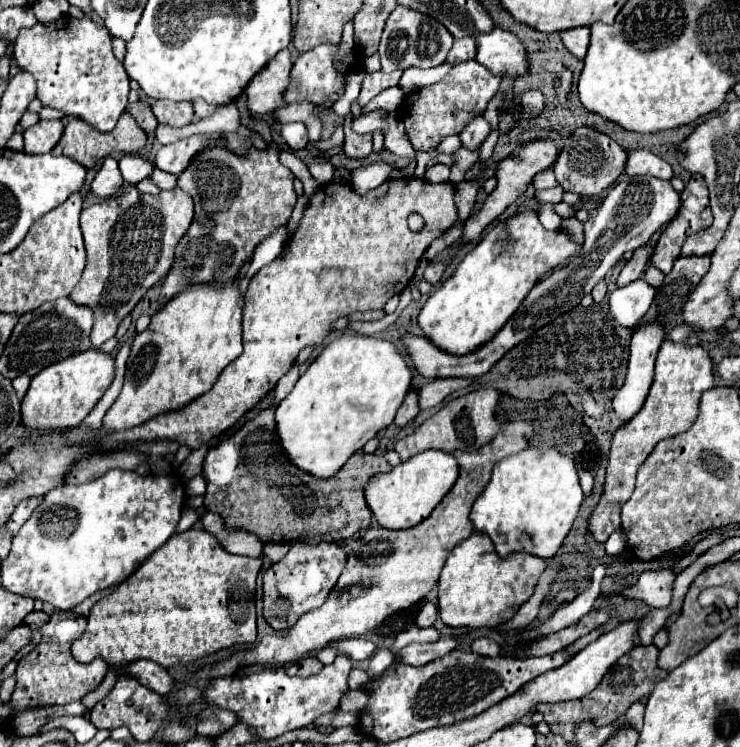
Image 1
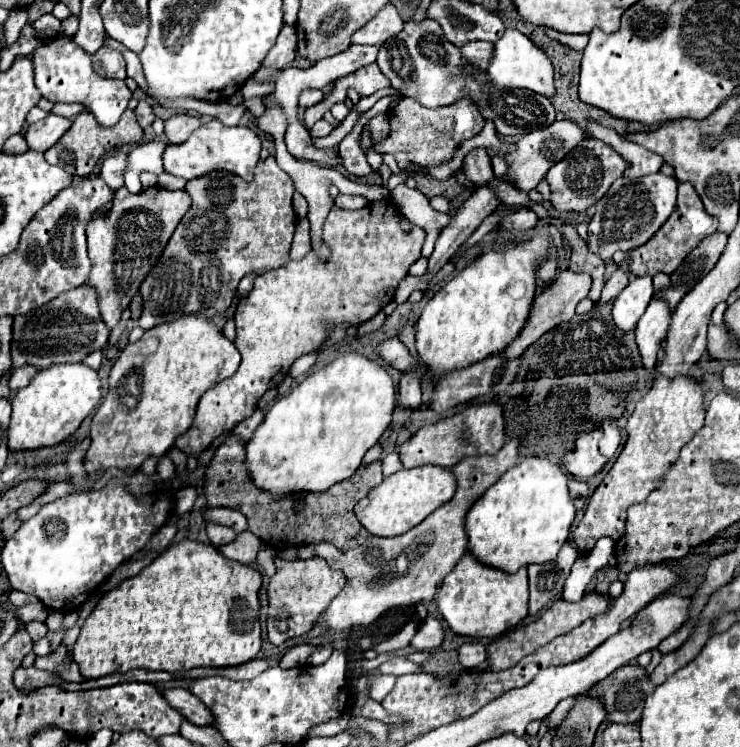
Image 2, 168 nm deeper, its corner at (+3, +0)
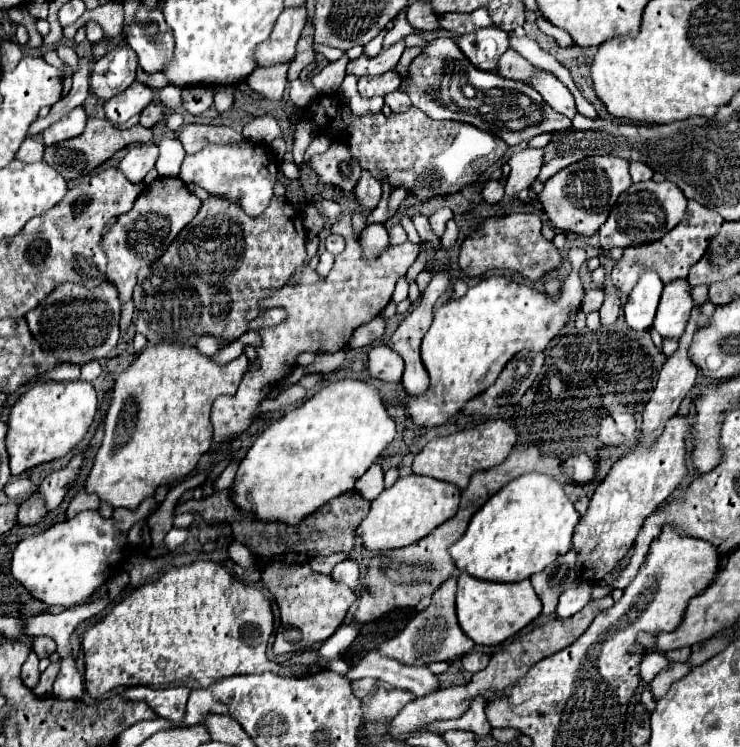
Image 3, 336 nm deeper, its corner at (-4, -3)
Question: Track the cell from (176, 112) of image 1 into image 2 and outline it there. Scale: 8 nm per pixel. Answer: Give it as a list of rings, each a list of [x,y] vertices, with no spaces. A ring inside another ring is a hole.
[[[175,114],[175,116],[171,116],[171,118],[165,120],[165,136],[167,136],[167,140],[171,144],[181,144],[199,126],[201,126],[199,118],[189,116],[189,114]]]

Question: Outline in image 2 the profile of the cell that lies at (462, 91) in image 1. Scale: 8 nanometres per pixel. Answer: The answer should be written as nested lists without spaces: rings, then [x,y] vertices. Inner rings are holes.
[[[463,96],[447,106],[425,108],[415,98],[403,98],[391,112],[389,112],[391,134],[385,142],[375,144],[377,152],[389,152],[395,156],[399,168],[403,170],[409,162],[419,166],[437,166],[451,158],[455,146],[475,134],[481,132],[485,120],[479,114],[479,106],[471,102],[471,96]]]

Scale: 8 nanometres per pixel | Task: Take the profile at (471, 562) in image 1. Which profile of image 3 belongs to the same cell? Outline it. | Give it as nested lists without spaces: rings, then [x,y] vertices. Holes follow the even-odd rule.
[[[460,573],[456,613],[460,627],[476,645],[494,647],[532,623],[542,613],[542,603],[538,601],[538,595],[534,593],[528,579],[520,583],[492,583],[470,577],[468,573]]]

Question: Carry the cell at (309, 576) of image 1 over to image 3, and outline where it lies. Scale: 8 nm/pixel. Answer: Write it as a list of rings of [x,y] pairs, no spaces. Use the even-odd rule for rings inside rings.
[[[272,563],[272,565],[268,565],[262,571],[262,585],[272,593],[274,601],[276,601],[276,605],[280,609],[280,621],[282,621],[282,625],[278,627],[278,633],[276,633],[274,655],[284,655],[284,653],[292,653],[292,651],[296,653],[296,651],[302,651],[306,647],[312,647],[314,643],[326,641],[342,625],[342,621],[346,617],[346,611],[356,601],[356,595],[354,595],[354,591],[348,585],[334,581],[330,575],[314,573],[308,563],[304,563],[304,565]]]

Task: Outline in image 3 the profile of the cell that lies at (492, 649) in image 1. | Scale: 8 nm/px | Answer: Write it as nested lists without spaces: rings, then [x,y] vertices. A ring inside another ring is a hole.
[[[472,651],[462,657],[462,667],[464,667],[464,671],[478,673],[488,665],[488,661],[490,661],[490,655],[486,651]]]

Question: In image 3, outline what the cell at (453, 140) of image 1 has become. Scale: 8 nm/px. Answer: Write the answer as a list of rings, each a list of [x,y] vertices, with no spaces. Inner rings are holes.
[[[399,187],[392,191],[388,203],[389,218],[392,218],[397,213],[399,204],[405,199],[407,193],[408,192],[403,187]]]

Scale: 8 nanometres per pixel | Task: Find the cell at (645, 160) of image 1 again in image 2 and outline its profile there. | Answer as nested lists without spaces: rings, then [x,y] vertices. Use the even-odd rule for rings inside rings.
[[[589,124],[589,134],[599,140],[603,138],[609,146],[613,146],[623,156],[623,160],[627,162],[627,168],[625,168],[627,178],[641,178],[641,176],[653,174],[653,172],[659,172],[659,168],[663,166],[663,158],[659,158],[659,154],[655,154],[639,144],[627,142],[625,138],[619,138],[615,130],[609,130],[609,128],[603,128],[597,124]]]

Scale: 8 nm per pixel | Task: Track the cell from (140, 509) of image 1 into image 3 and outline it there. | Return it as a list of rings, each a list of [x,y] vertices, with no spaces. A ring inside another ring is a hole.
[[[82,511],[70,521],[22,539],[14,549],[10,571],[34,599],[46,605],[80,605],[122,563],[126,549],[118,545],[118,537],[112,519],[102,519],[98,511]]]

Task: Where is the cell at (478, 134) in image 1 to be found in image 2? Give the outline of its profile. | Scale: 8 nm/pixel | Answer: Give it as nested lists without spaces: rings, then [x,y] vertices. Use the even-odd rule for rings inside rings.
[[[473,148],[463,160],[463,172],[475,184],[485,184],[487,180],[491,180],[493,170],[491,170],[491,160],[489,160],[487,150],[485,148]]]

